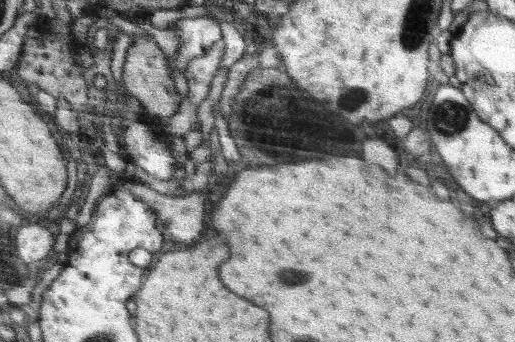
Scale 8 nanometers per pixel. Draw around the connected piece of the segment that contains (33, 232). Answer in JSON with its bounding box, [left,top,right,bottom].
[16,223,58,264]

